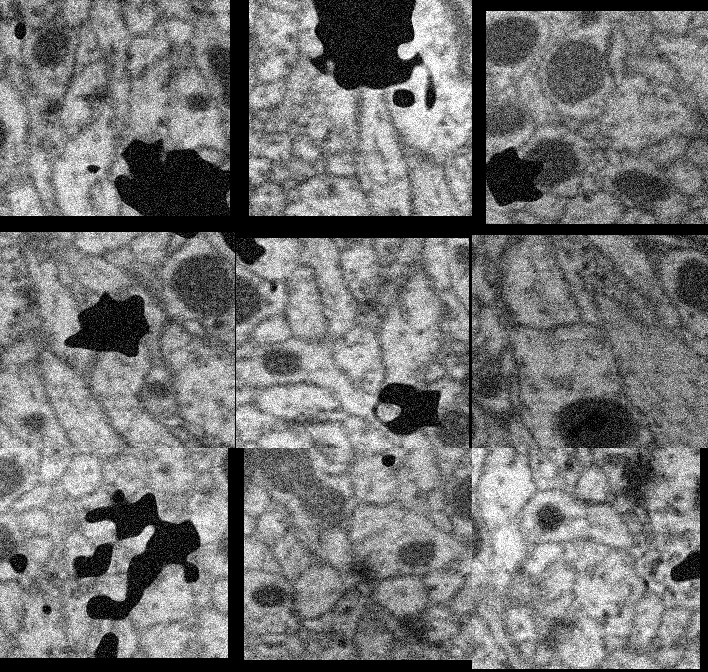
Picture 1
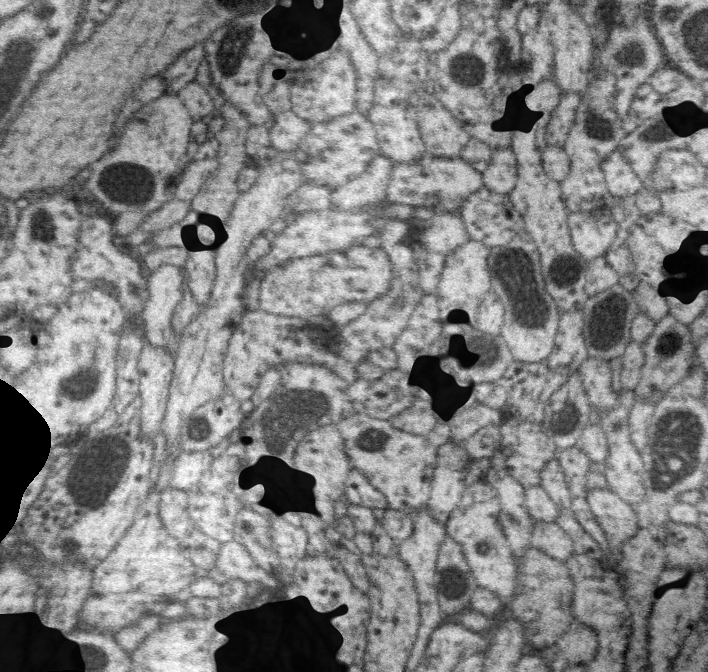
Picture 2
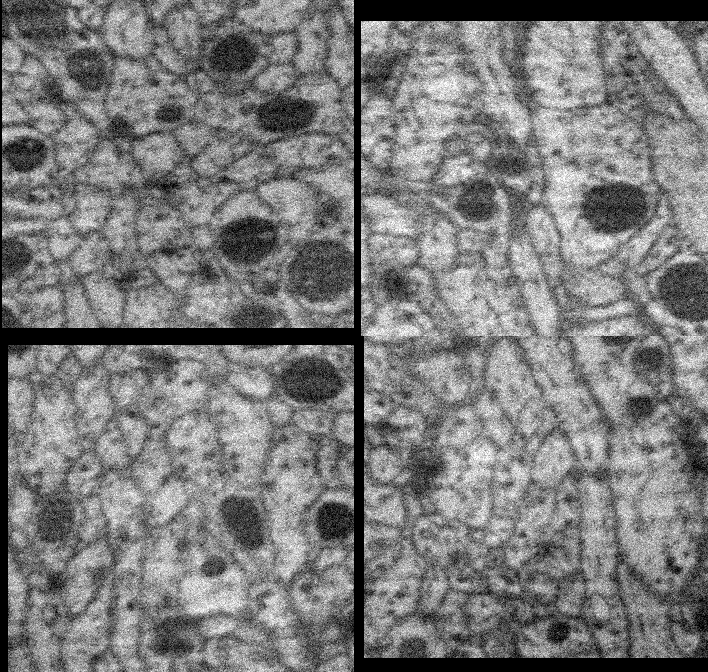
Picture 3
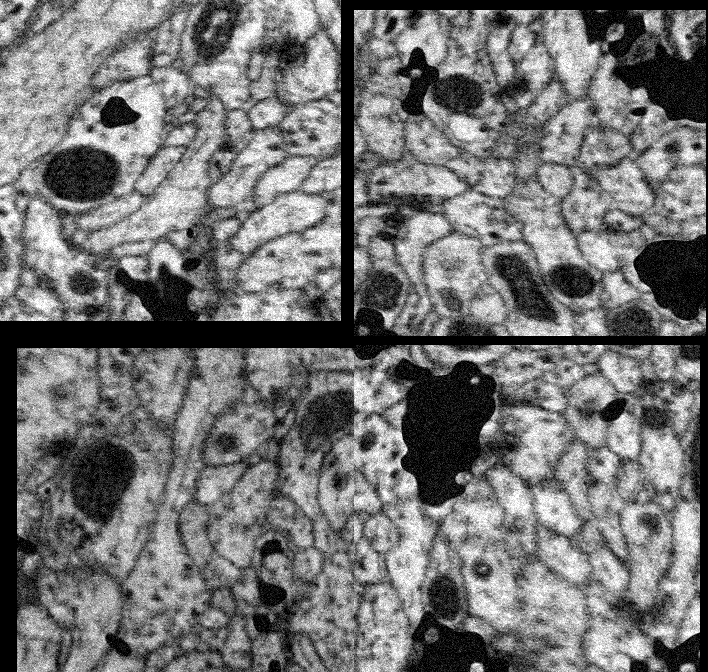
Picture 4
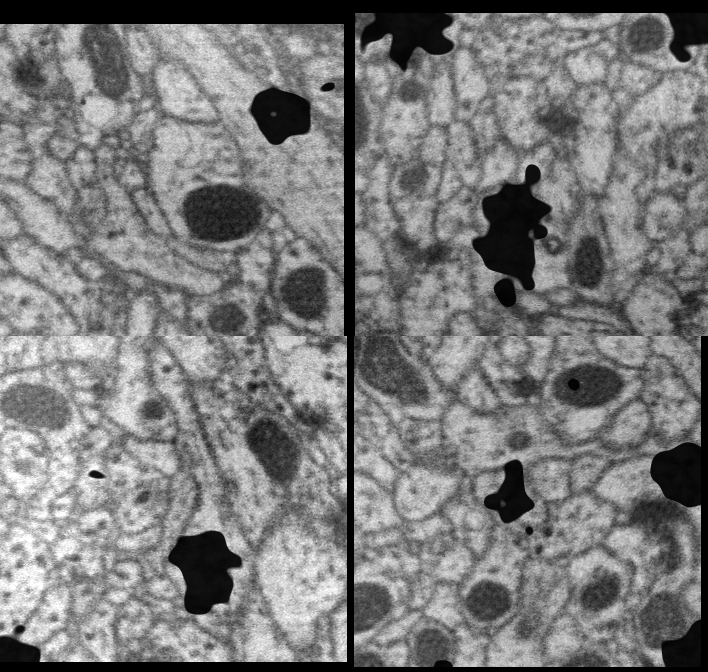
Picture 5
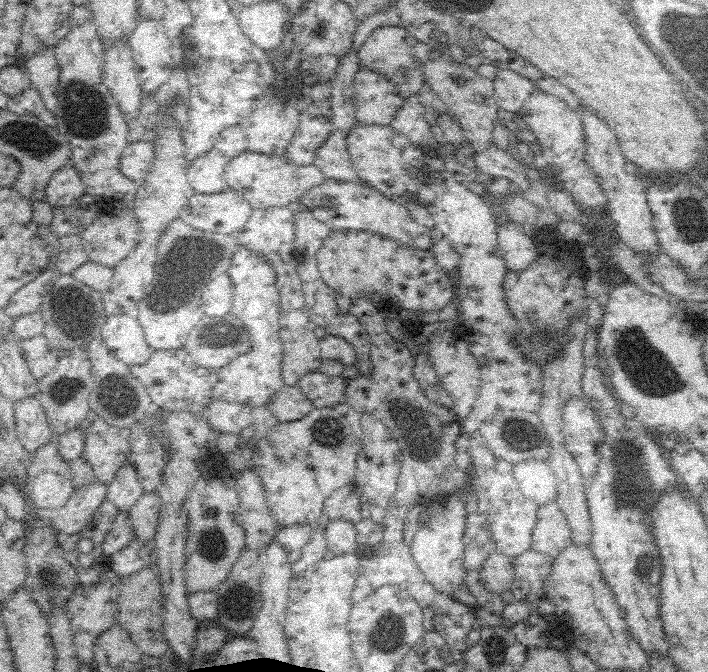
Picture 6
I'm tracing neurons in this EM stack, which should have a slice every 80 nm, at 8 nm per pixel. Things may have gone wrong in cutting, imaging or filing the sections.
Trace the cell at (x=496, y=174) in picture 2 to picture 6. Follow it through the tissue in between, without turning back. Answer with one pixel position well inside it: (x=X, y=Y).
(x=207, y=174)

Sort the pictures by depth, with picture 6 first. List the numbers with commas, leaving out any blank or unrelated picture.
6, 2, 4, 5, 1, 3

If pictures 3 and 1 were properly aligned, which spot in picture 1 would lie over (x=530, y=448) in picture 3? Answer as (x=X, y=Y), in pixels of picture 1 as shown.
(x=294, y=7)

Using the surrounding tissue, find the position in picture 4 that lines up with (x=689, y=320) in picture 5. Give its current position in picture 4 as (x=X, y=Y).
(x=358, y=646)

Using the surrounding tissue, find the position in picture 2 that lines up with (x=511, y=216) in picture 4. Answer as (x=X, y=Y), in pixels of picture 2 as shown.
(x=516, y=208)

